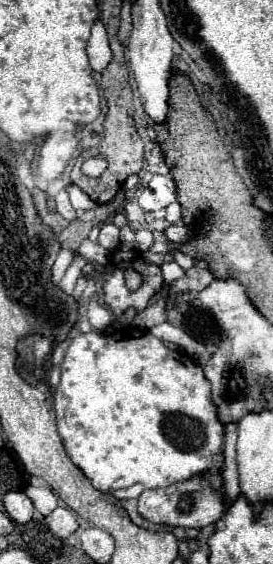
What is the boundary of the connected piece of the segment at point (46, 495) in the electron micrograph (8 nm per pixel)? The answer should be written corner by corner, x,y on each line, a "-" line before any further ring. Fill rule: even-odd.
28,486
26,488
28,498
34,502
34,508
42,514
48,516
50,512
54,512
58,508
58,498
54,496
54,492
46,486

